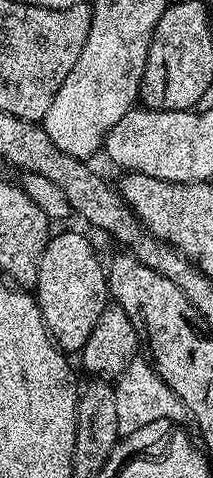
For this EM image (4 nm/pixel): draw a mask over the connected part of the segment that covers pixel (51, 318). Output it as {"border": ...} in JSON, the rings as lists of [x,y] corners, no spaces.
{"border":[[[59,232],[48,239],[45,250],[39,256],[39,269],[33,292],[39,301],[43,324],[55,341],[55,347],[67,354],[82,353],[85,342],[89,342],[89,334],[93,334],[93,326],[97,326],[97,314],[101,314],[103,305],[108,303],[109,289],[104,261],[99,261],[90,242],[81,233]]]}

